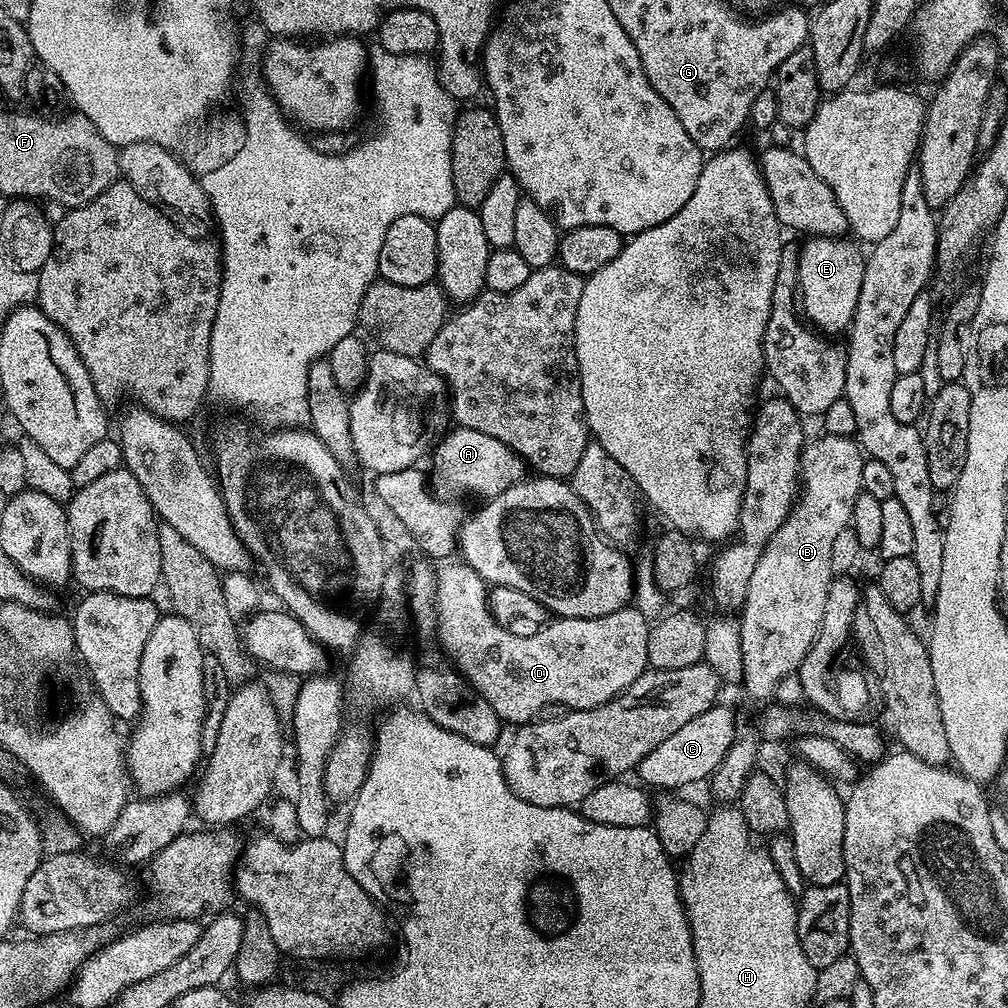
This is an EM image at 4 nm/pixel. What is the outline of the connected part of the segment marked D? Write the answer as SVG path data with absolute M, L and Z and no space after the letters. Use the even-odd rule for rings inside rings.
M444 562L436 568L436 634L435 639L438 641L439 647L445 656L448 657L453 668L457 672L463 674L468 685L478 694L482 694L482 698L486 698L486 702L490 702L490 706L494 706L494 710L500 716L501 721L512 723L512 726L527 724L539 717L540 712L547 704L561 704L559 707L564 710L586 710L594 706L602 706L606 702L610 702L622 690L626 690L626 686L630 686L630 682L634 682L649 667L648 662L648 633L650 631L650 621L642 618L642 614L634 606L625 606L614 610L610 614L602 614L598 618L570 618L562 616L559 618L549 619L548 623L541 624L534 632L528 632L525 636L522 634L514 634L510 630L502 630L502 626L498 626L498 622L490 614L488 609L488 590L489 585L485 580L470 567L469 564L463 562L455 562L456 564L448 564L452 562Z

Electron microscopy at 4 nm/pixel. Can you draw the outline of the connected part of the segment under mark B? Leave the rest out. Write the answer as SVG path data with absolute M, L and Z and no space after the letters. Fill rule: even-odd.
M820 434L817 440L809 439L800 453L800 484L798 499L792 505L792 512L778 526L778 530L768 539L760 551L754 574L746 590L746 598L738 612L741 634L742 687L752 700L768 702L775 697L776 687L782 678L793 675L811 650L816 635L820 633L820 623L826 610L826 598L834 579L830 566L830 553L836 535L846 530L852 523L854 498L862 491L862 466L866 456L859 443L852 436L831 436Z

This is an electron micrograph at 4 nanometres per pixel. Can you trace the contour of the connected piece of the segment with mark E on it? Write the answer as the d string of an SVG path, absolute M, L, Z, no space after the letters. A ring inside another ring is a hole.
M809 235L805 240L804 245L799 245L796 261L798 304L803 319L824 334L847 333L858 306L858 293L862 290L865 253L860 253L861 245L855 239L844 236Z

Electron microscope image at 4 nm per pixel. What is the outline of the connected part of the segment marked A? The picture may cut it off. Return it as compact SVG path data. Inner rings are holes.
M456 426L445 431L433 447L431 456L428 482L432 494L439 500L452 502L455 496L468 496L471 492L479 498L491 498L526 476L524 459L510 450L506 442L498 442L498 438L490 438L490 434L469 428Z

